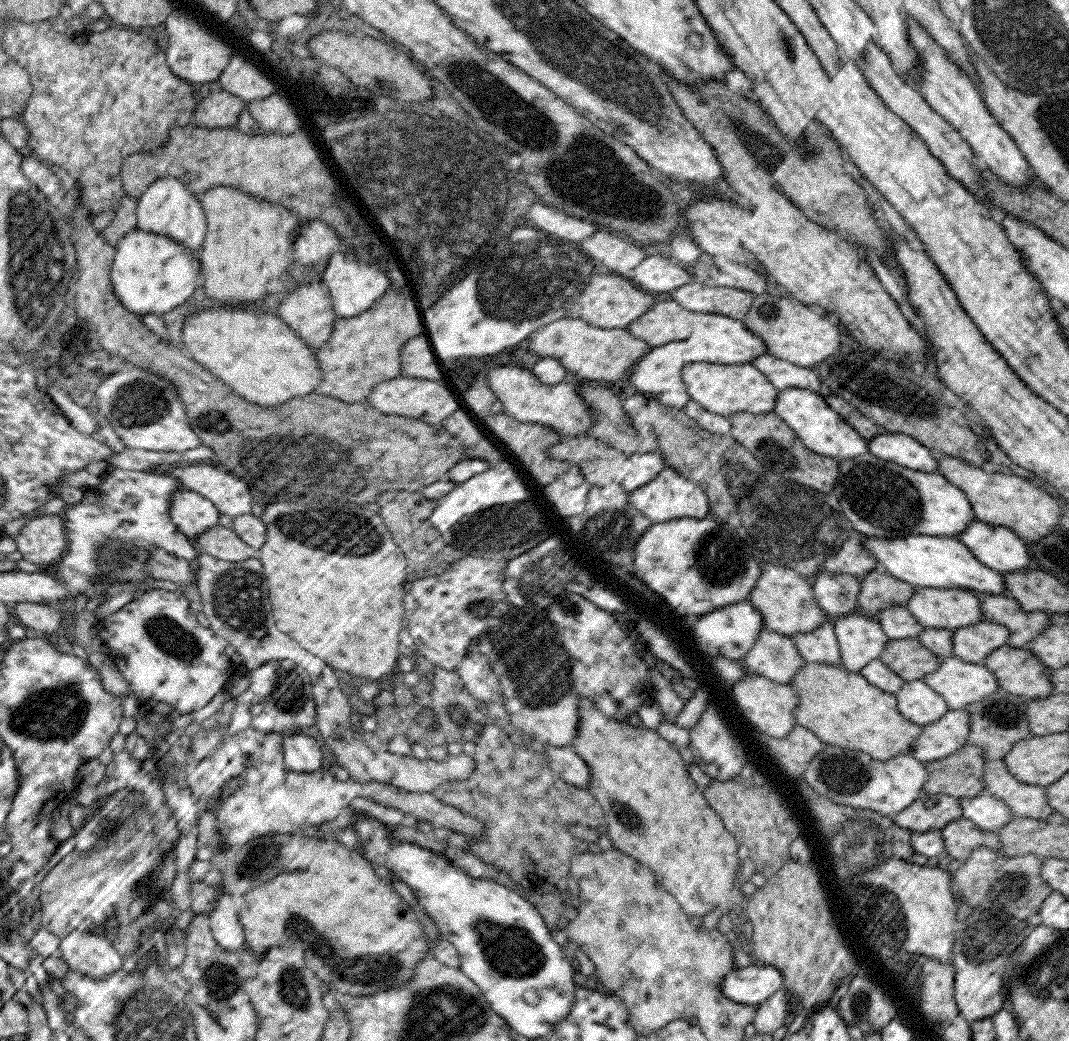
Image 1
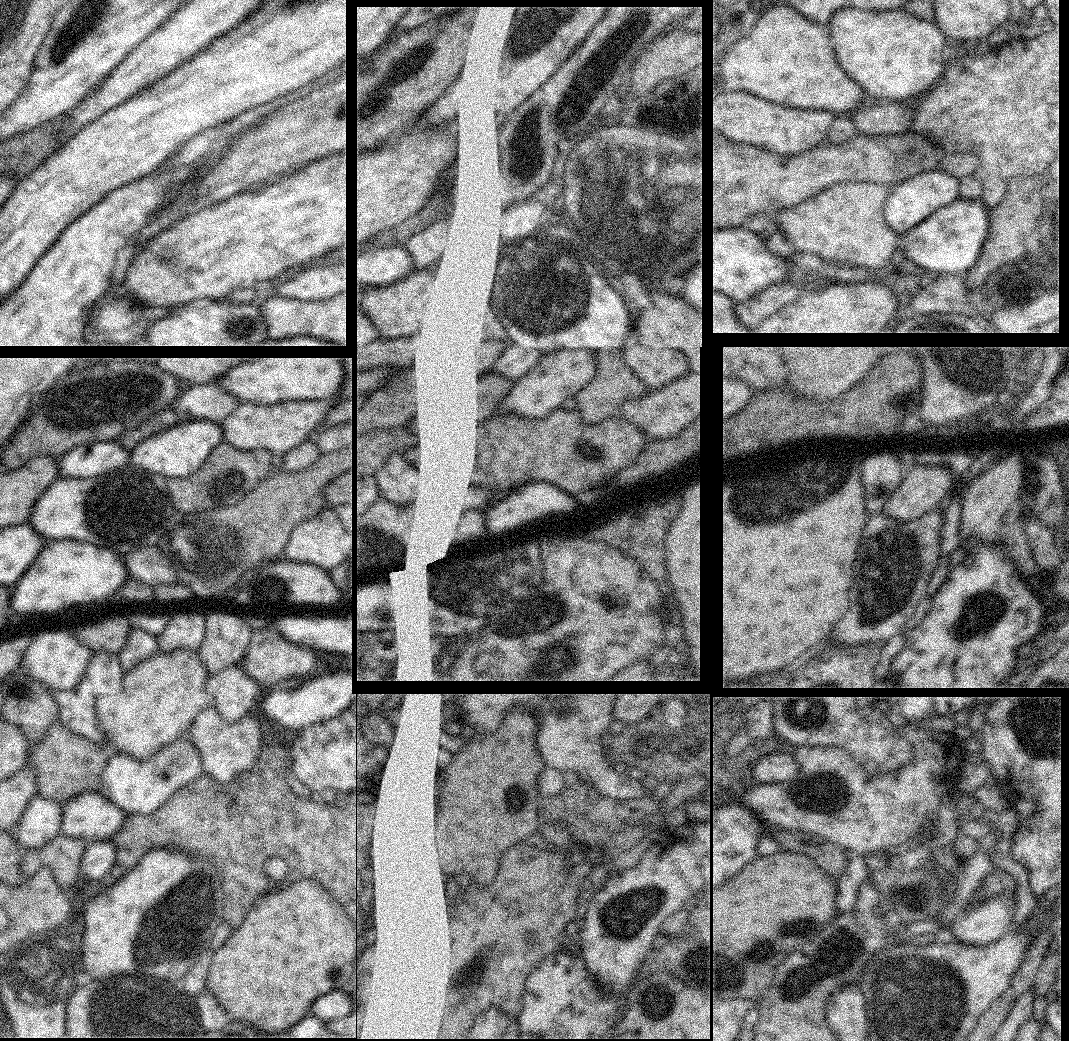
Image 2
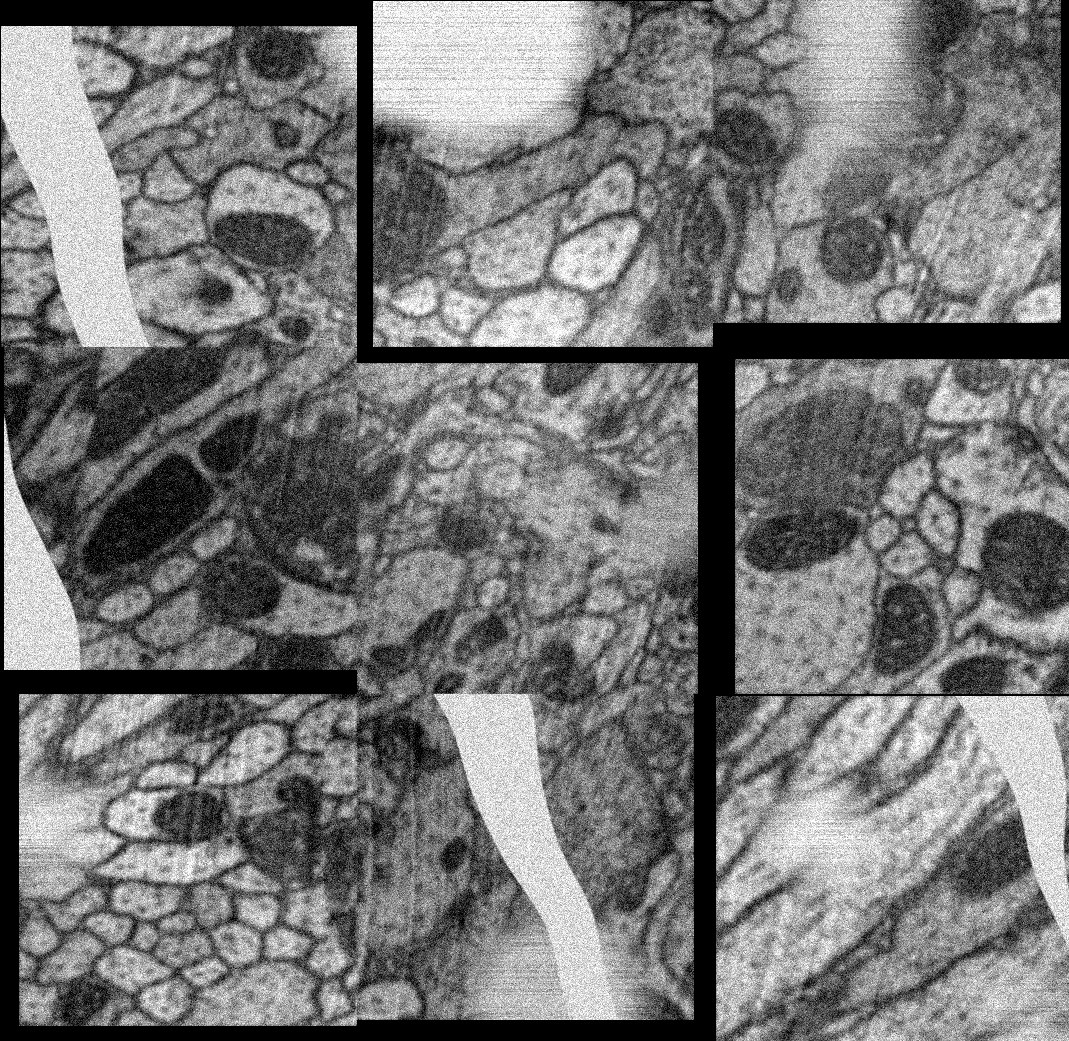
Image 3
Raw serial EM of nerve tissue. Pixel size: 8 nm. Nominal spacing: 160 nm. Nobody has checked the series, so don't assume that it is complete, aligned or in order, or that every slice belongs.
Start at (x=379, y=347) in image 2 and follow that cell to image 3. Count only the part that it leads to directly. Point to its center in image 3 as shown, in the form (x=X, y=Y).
(x=212, y=653)

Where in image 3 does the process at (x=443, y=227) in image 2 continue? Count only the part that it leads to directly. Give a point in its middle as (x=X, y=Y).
(x=172, y=573)

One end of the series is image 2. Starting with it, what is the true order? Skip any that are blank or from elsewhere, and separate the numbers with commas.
2, 1, 3

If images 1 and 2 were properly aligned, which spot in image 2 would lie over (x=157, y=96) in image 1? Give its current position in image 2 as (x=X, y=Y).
(x=950, y=105)

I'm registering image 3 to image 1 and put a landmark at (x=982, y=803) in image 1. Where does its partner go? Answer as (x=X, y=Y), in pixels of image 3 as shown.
(x=774, y=42)

